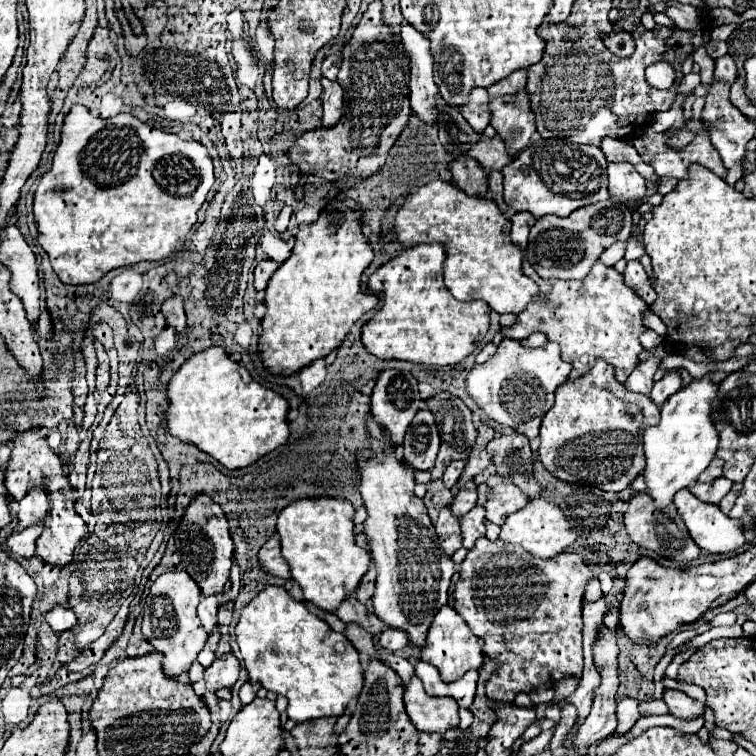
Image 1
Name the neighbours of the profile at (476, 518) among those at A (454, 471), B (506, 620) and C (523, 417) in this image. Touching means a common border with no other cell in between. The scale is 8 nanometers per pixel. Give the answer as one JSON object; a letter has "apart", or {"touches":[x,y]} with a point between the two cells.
{"A":"apart","B":{"touches":[475,542]},"C":"apart"}

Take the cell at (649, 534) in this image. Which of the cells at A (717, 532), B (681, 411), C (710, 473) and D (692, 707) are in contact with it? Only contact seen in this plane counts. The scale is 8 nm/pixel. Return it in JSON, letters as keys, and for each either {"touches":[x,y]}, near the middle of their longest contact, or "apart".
{"A":{"touches":[686,527]},"B":{"touches":[655,501]},"C":"apart","D":"apart"}

